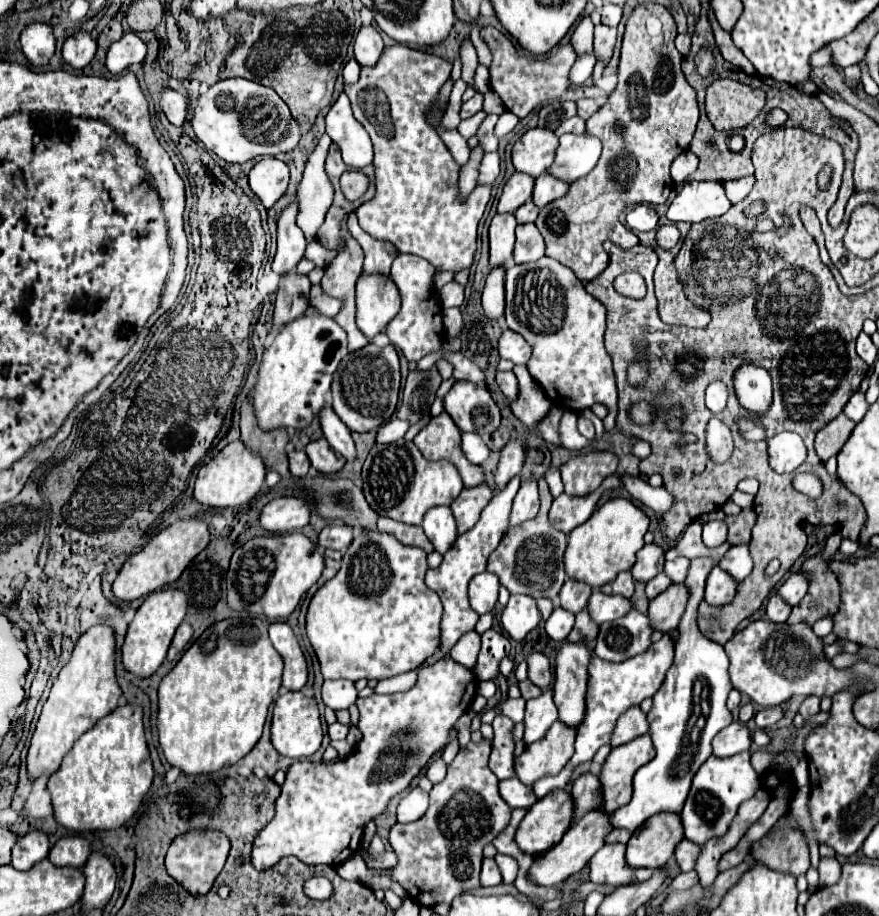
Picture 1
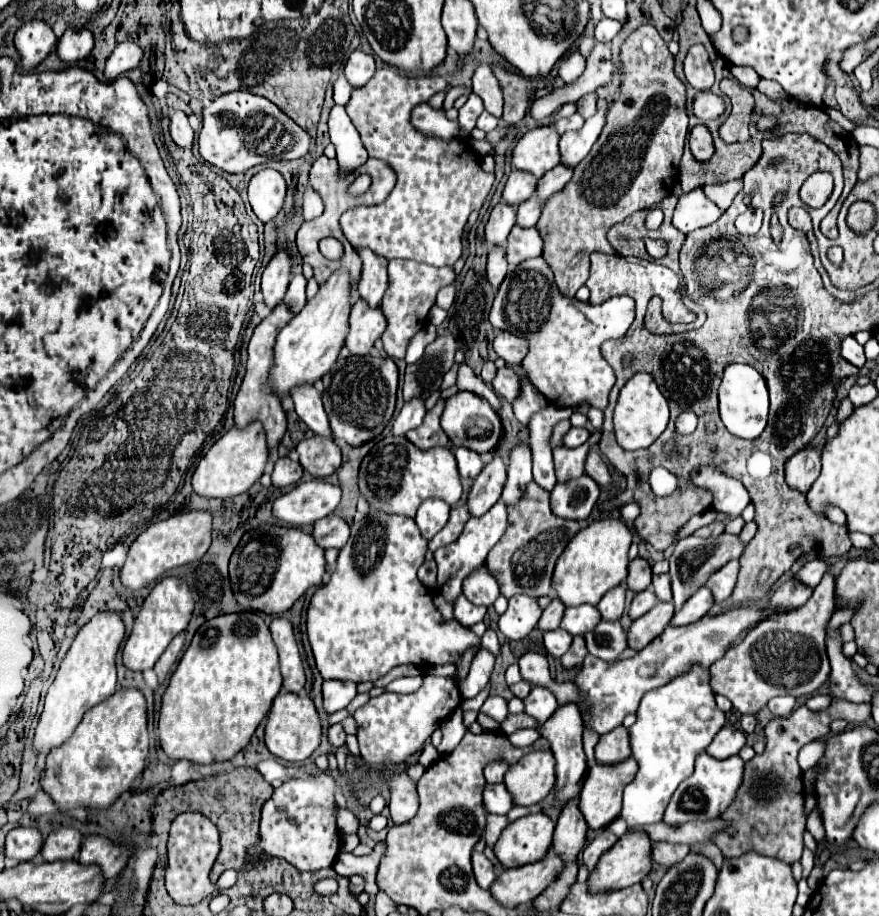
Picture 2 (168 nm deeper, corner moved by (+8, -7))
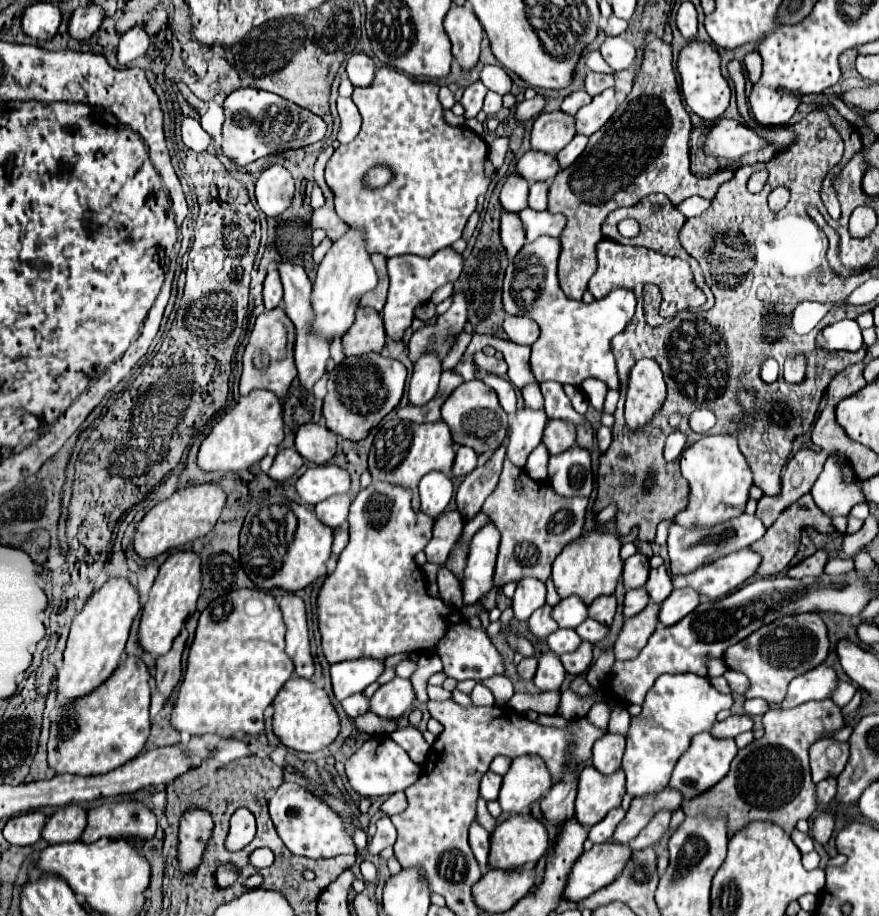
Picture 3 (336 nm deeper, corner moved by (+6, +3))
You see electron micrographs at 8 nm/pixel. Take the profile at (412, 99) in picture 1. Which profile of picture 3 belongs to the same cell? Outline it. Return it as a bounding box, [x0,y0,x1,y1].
[325,67,491,259]

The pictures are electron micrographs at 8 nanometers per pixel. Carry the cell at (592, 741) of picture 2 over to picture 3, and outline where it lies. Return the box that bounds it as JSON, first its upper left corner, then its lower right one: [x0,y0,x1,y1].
[585,703,609,729]

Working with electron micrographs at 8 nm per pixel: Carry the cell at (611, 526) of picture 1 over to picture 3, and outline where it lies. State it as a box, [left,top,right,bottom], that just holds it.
[551,527,623,605]

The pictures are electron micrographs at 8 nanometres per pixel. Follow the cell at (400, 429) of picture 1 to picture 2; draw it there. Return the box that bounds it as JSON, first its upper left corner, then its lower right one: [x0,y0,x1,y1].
[393,399,427,435]

